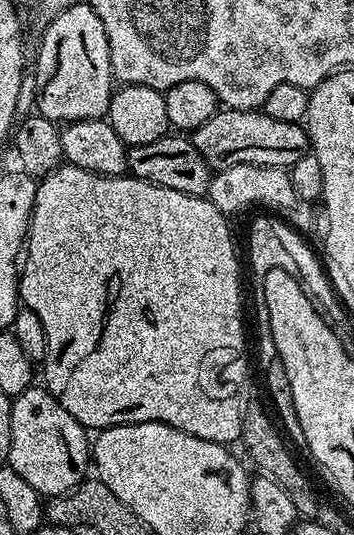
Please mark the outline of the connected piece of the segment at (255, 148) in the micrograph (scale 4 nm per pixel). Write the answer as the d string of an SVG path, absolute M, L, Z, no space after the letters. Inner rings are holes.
M220 108L193 130L189 139L201 151L201 159L215 171L235 164L289 167L311 152L311 139L302 124L273 119L257 109Z

